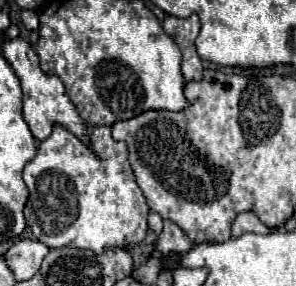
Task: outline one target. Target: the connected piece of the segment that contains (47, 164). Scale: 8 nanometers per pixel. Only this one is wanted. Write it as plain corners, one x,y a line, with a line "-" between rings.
56,125
52,135
40,143
38,155
24,169
24,181
30,191
24,217
34,237
44,245
48,245
50,249
78,247
78,249
90,249
94,253
102,253
108,247
126,247
140,243
148,231
146,215
150,209
130,169
126,143
114,141
110,135
110,127
88,127
88,131
94,151
84,147
78,141
78,137
74,137
70,131

